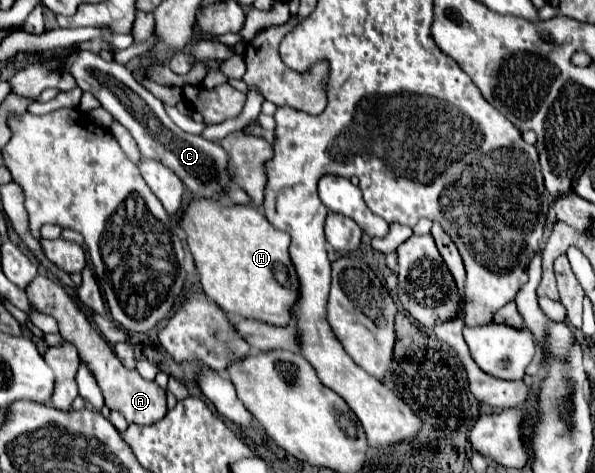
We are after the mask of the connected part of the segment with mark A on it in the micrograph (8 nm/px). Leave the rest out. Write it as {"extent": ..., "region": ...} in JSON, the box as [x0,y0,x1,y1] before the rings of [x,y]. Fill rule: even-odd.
{"extent":[26,275,168,425],"region":[[[38,275],[26,287],[26,295],[28,295],[30,303],[34,303],[38,307],[40,313],[52,315],[58,321],[58,329],[60,329],[62,339],[66,339],[68,343],[72,343],[78,349],[82,361],[88,363],[88,367],[92,369],[92,373],[94,373],[94,377],[96,377],[96,381],[98,381],[98,385],[100,385],[100,389],[104,393],[106,405],[110,409],[118,409],[126,417],[128,423],[140,423],[140,425],[152,425],[152,423],[160,421],[166,415],[166,411],[168,411],[166,389],[158,387],[154,381],[142,379],[136,369],[126,369],[120,363],[120,359],[116,357],[116,353],[110,349],[110,345],[106,343],[106,339],[90,323],[90,319],[86,317],[86,313],[80,311],[74,305],[74,301],[66,295],[66,291],[62,287],[58,287],[48,277]]]}

